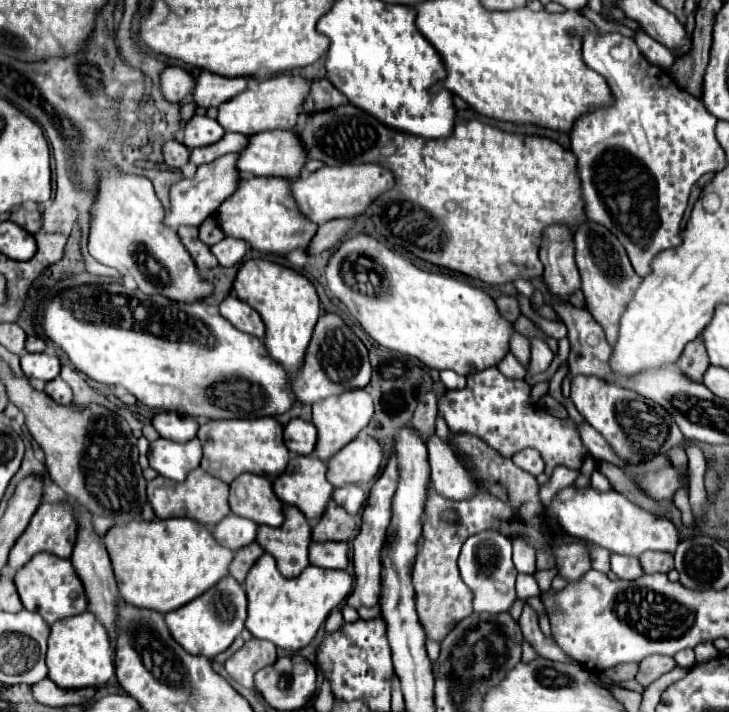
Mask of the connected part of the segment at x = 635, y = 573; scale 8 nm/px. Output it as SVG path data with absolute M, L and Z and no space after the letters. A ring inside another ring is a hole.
M610 555L610 565L612 571L620 577L620 579L638 579L644 571L638 563L636 557L628 557L628 555Z

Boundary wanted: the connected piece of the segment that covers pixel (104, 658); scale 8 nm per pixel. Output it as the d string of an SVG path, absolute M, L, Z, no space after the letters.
M86 611L82 615L62 619L52 625L48 637L48 677L62 689L82 689L82 687L102 687L114 681L114 647L112 641L98 623L96 615Z

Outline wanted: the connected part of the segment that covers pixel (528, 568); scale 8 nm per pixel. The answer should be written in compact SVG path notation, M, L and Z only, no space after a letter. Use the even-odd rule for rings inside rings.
M521 538L512 539L513 547L513 563L519 573L536 572L536 552L535 550Z

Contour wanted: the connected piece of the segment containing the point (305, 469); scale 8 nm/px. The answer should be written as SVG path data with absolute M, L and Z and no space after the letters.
M292 455L290 463L288 463L288 469L286 473L282 473L276 481L274 481L274 493L278 495L278 499L286 505L294 505L298 507L308 521L316 521L318 517L324 515L326 507L328 507L328 501L332 499L332 491L334 487L328 483L326 479L326 463L320 461L318 457L314 455L306 455L306 457L300 457L300 455Z

